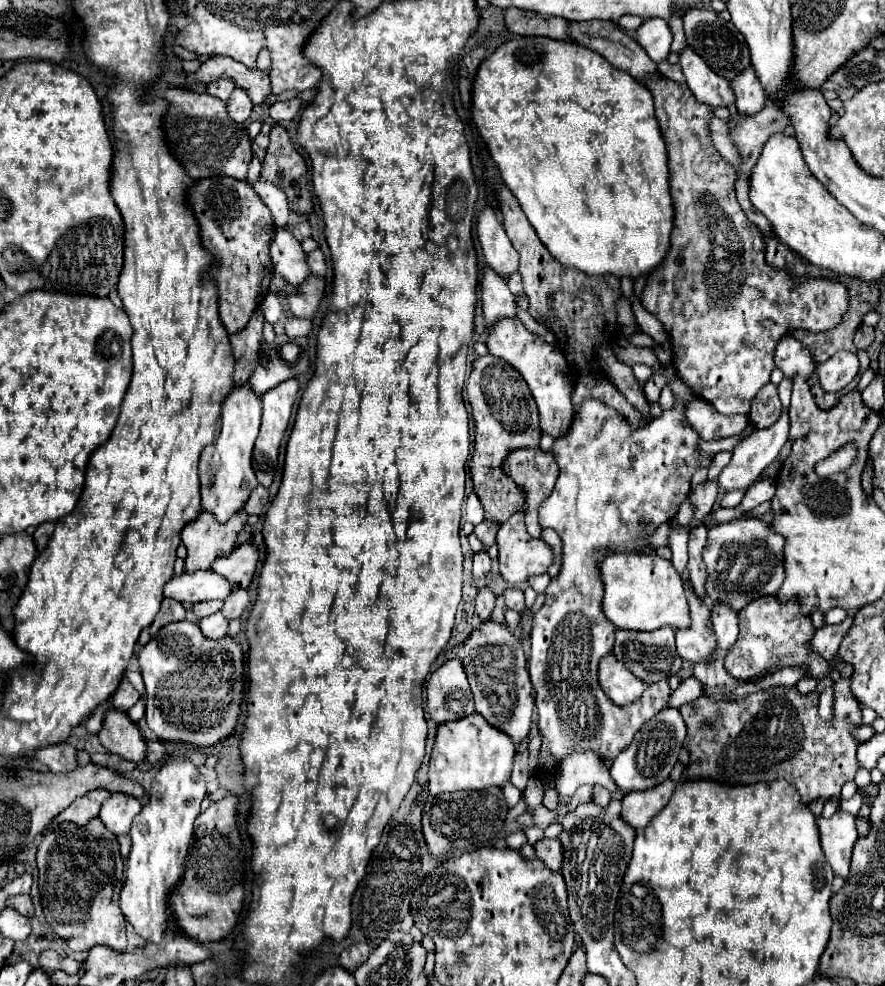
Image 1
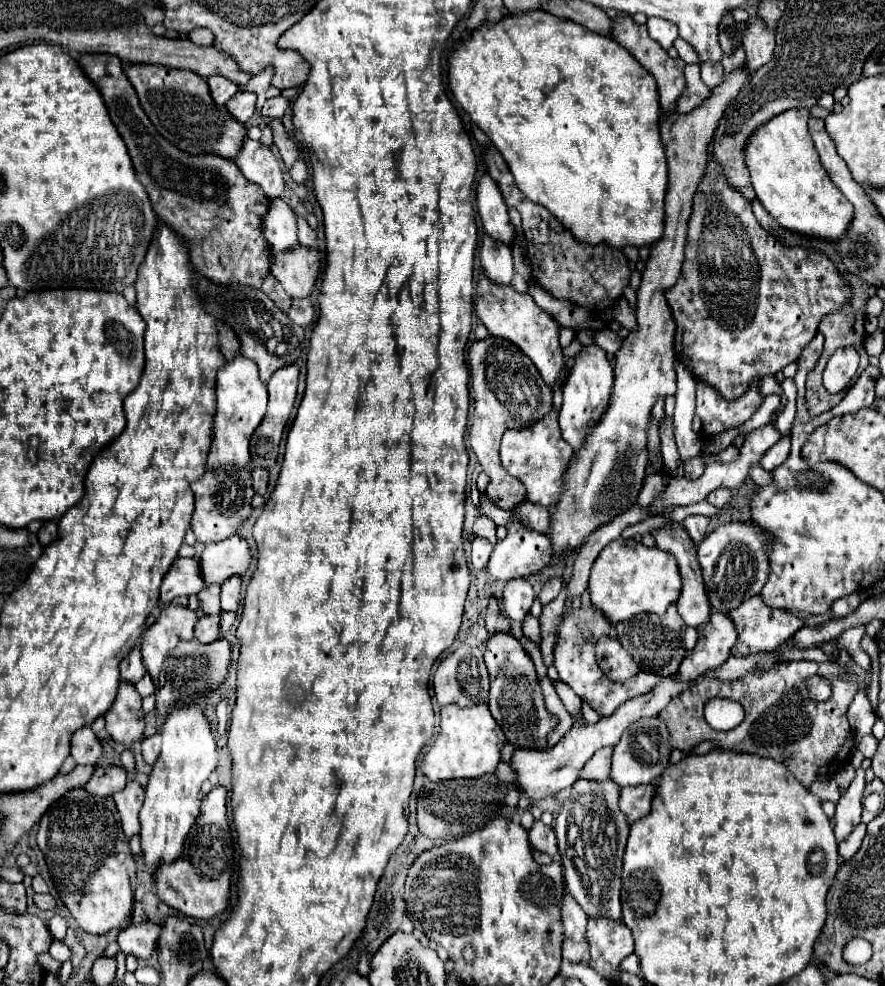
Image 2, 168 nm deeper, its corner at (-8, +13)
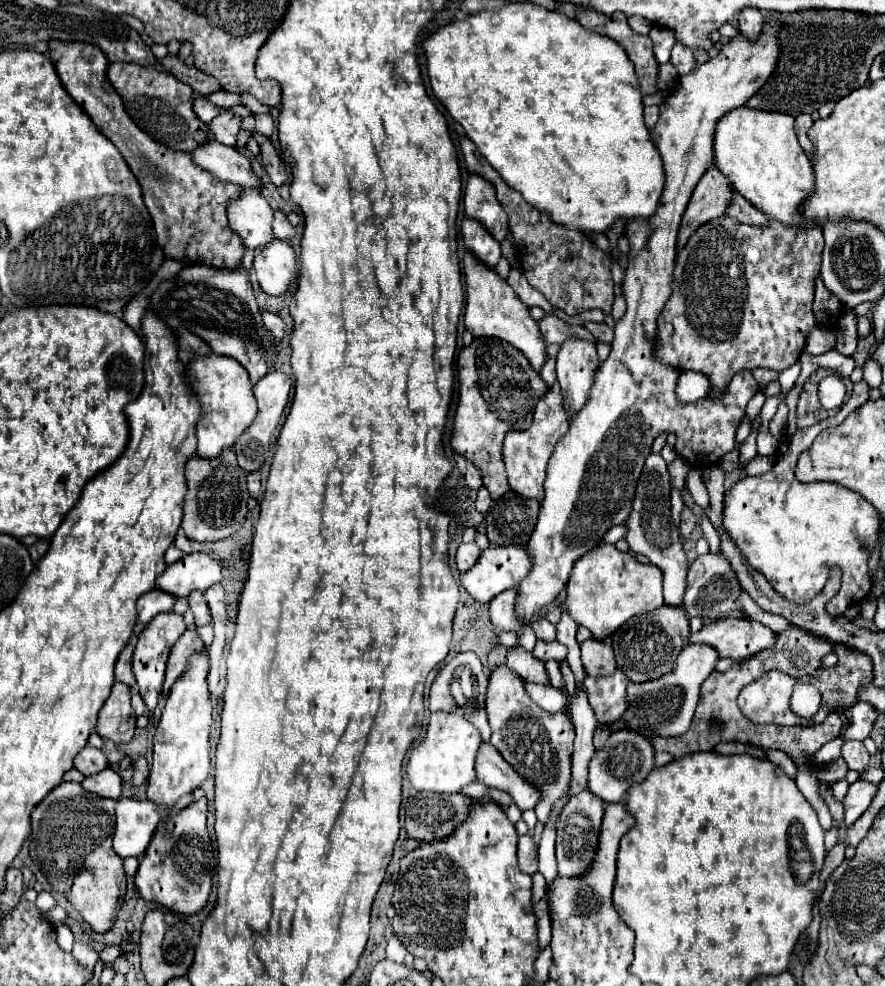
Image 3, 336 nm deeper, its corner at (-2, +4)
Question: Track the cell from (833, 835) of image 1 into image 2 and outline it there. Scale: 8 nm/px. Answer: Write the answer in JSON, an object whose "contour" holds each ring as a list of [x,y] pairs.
{"contour":[[[857,769],[857,777],[845,795],[841,795],[835,811],[835,837],[837,843],[845,841],[851,831],[861,823],[861,797],[865,789],[865,771]]]}

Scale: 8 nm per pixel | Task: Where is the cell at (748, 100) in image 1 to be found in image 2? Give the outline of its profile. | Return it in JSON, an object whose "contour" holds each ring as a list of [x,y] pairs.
{"contour":[[[759,19],[747,21],[747,35],[743,35],[743,47],[745,47],[745,69],[749,75],[753,75],[759,67],[769,63],[773,59],[775,49],[775,33],[767,29]]]}

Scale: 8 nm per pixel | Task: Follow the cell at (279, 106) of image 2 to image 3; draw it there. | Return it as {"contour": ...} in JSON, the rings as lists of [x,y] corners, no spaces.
{"contour":[[[255,114],[255,120],[257,120],[255,132],[259,132],[259,134],[263,134],[263,136],[269,138],[273,134],[273,130],[275,130],[275,124],[273,124],[271,116],[269,114]]]}

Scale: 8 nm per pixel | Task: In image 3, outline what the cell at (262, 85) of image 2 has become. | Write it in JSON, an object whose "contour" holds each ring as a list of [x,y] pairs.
{"contour":[[[217,90],[215,94],[209,94],[207,100],[213,102],[215,106],[219,106],[219,108],[233,108],[233,106],[239,104],[237,94],[229,94],[229,92],[223,92],[223,90]]]}

